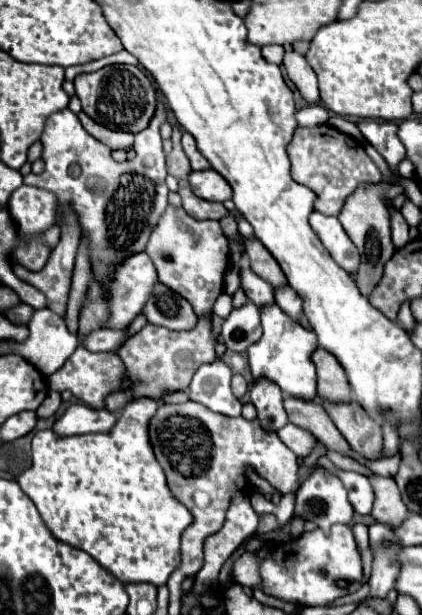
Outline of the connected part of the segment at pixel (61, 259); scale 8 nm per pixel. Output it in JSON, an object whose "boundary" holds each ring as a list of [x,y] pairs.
{"boundary":[[[66,205],[62,209],[62,223],[60,223],[60,241],[58,245],[54,247],[50,259],[48,259],[48,265],[40,271],[40,273],[30,273],[28,269],[22,269],[20,265],[16,267],[16,275],[30,283],[32,287],[40,289],[46,297],[48,297],[48,305],[54,313],[58,313],[60,317],[66,313],[66,301],[68,301],[68,291],[70,291],[70,281],[72,281],[72,269],[74,269],[74,257],[76,257],[76,249],[78,249],[78,241],[80,241],[80,221],[76,217],[76,211]]]}

